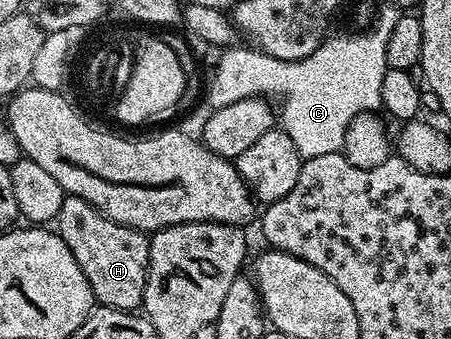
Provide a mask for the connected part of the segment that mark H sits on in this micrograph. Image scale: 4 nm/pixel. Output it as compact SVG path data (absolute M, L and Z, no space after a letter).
M66 196L55 222L55 232L71 247L75 263L83 267L87 283L91 283L93 300L106 309L136 310L145 300L145 280L149 274L149 237L104 217L91 203Z

